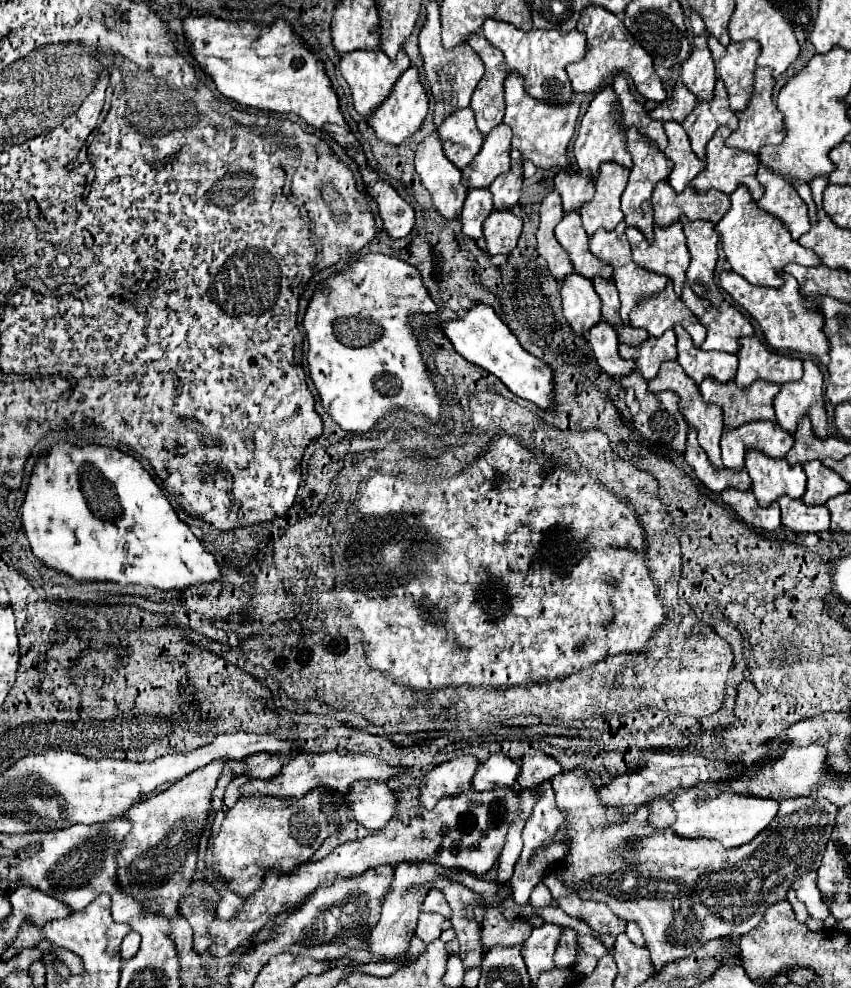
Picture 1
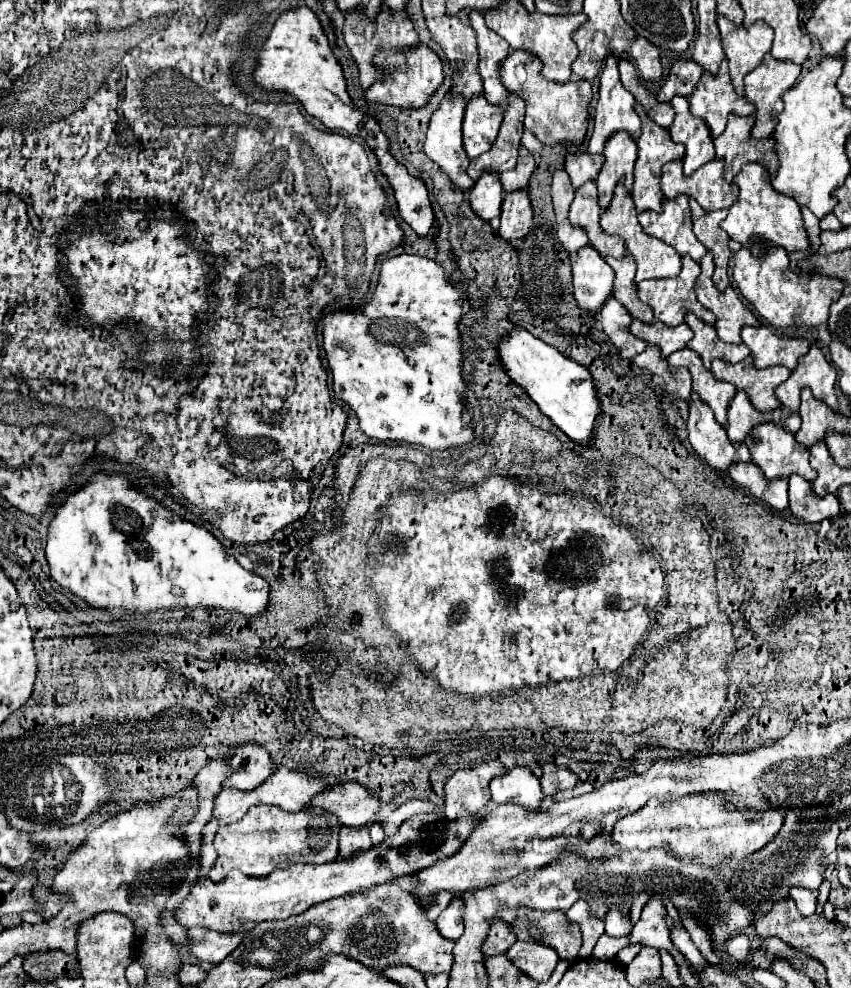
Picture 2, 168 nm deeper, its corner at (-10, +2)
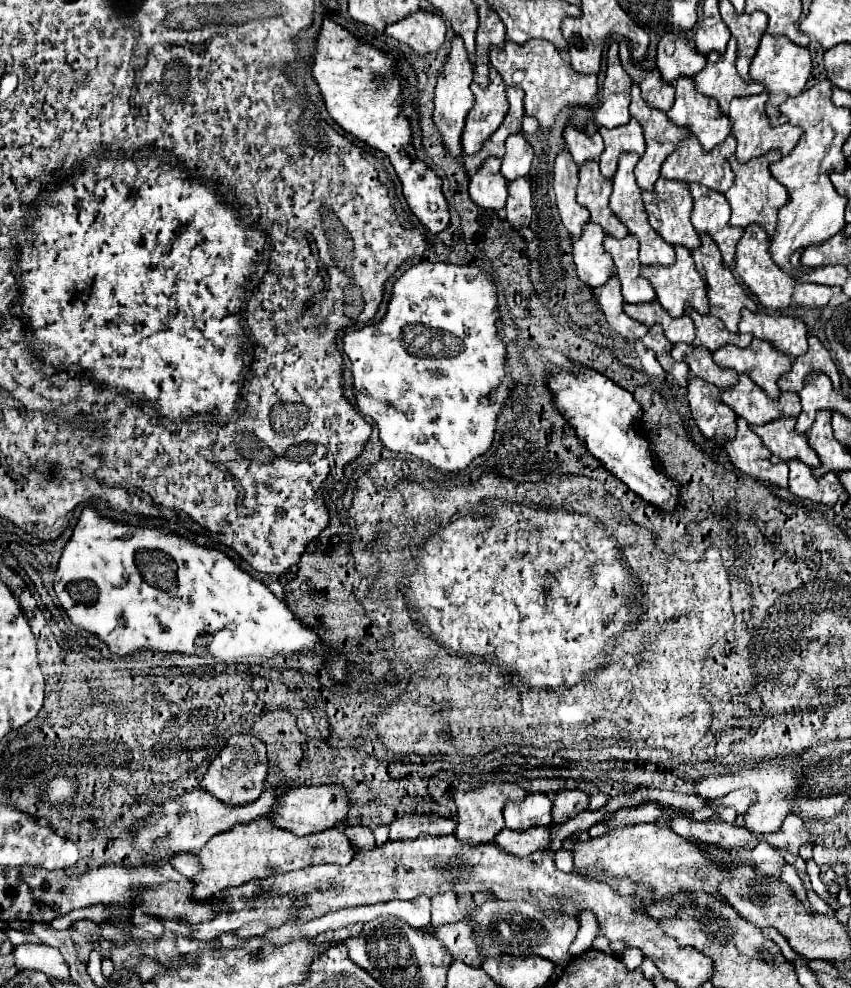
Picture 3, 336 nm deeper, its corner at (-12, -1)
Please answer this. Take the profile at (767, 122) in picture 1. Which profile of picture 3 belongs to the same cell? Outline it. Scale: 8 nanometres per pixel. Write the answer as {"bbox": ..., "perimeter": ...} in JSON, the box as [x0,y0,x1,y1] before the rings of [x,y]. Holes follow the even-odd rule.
{"bbox":[750,33,812,127],"perimeter":[[[764,33],[760,47],[756,51],[756,57],[750,65],[750,77],[756,83],[762,83],[768,89],[768,101],[766,101],[766,115],[772,127],[784,125],[788,119],[778,111],[778,107],[788,99],[788,95],[798,95],[802,93],[808,77],[812,71],[812,61],[810,61],[810,53],[806,47],[800,47],[796,43],[792,43],[786,37],[772,37],[768,33]]]}

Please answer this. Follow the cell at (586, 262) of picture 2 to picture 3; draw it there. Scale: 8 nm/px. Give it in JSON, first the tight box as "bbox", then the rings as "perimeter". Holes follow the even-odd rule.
{"bbox":[574,223,614,289],"perimeter":[[[586,223],[582,235],[574,239],[574,263],[576,271],[582,283],[586,283],[590,289],[602,287],[612,275],[614,275],[614,263],[612,257],[602,247],[604,233],[600,225]]]}

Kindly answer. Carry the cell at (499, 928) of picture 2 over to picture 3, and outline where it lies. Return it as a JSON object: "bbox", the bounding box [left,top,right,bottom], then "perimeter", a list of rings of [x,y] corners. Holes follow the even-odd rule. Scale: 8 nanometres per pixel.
{"bbox":[426,921,484,967],"perimeter":[[[456,921],[450,925],[432,927],[426,925],[426,929],[432,929],[444,943],[444,947],[450,951],[450,955],[462,963],[468,963],[472,967],[480,967],[484,957],[480,953],[478,943],[474,943],[474,927],[470,921]]]}

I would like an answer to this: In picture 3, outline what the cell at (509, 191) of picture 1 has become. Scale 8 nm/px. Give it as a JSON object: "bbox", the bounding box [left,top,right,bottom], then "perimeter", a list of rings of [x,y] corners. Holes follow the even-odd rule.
{"bbox":[502,135,532,183],"perimeter":[[[510,135],[506,139],[506,155],[502,159],[502,175],[508,183],[518,177],[526,177],[532,163],[532,147],[522,135]]]}

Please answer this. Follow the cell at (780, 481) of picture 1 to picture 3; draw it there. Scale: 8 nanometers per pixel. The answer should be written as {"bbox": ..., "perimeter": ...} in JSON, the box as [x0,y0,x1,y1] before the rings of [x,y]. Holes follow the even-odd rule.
{"bbox":[752,417,820,469],"perimeter":[[[784,417],[762,427],[752,427],[752,431],[762,439],[764,447],[768,447],[770,463],[788,463],[792,459],[802,459],[802,463],[806,463],[810,469],[816,469],[820,465],[820,459],[808,447],[808,437],[798,435],[794,425],[794,417]]]}

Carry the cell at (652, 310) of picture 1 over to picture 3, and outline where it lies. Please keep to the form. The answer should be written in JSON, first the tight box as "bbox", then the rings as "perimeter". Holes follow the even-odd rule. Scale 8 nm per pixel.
{"bbox":[640,245,708,317],"perimeter":[[[676,245],[676,263],[672,267],[642,267],[640,273],[644,279],[648,279],[658,295],[660,305],[664,307],[664,311],[670,313],[670,317],[682,317],[686,307],[692,307],[694,311],[706,315],[708,313],[708,297],[706,297],[706,283],[700,277],[700,273],[696,271],[694,259],[690,255],[690,251],[682,245]]]}

